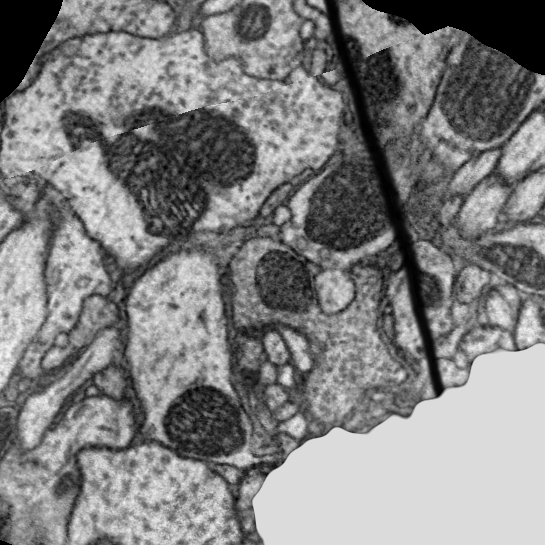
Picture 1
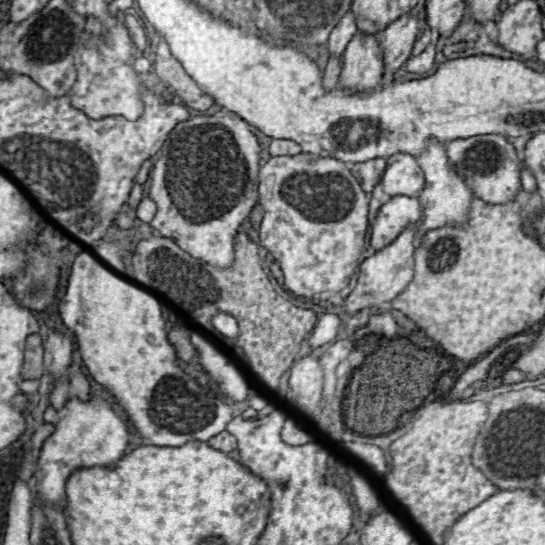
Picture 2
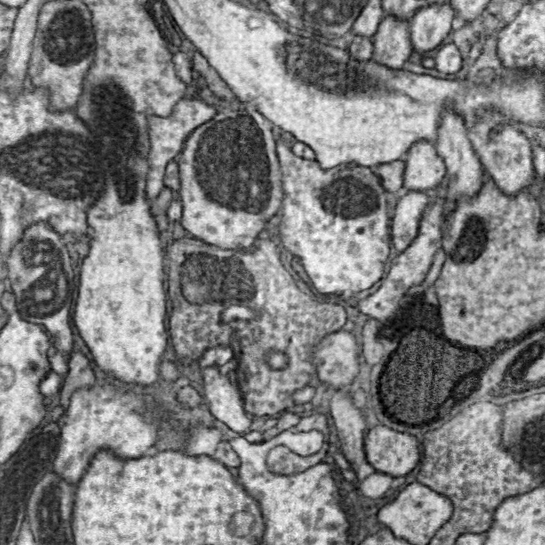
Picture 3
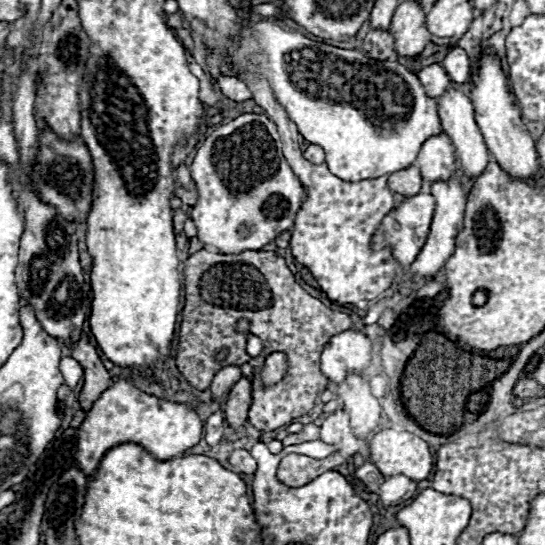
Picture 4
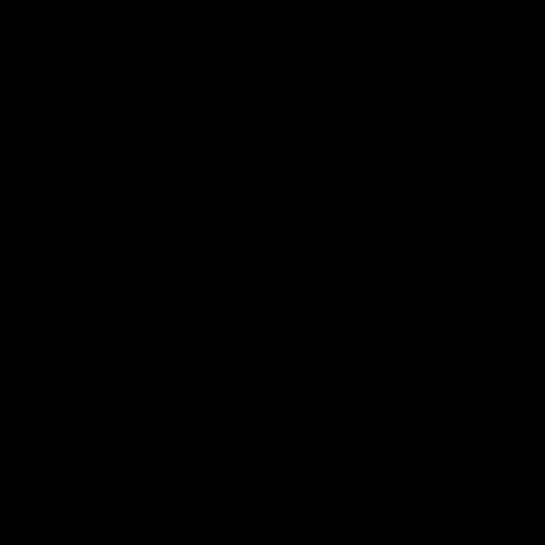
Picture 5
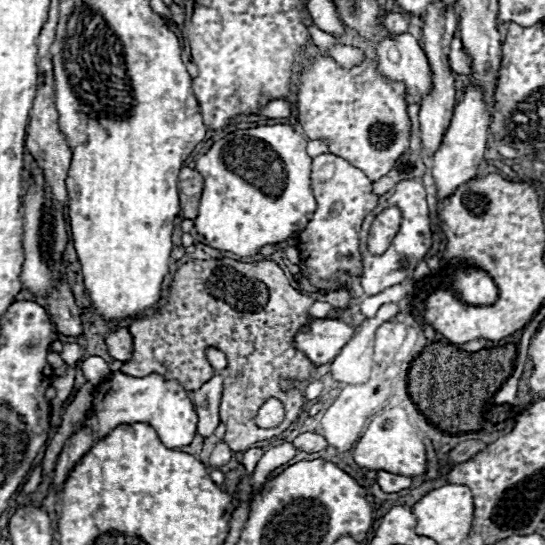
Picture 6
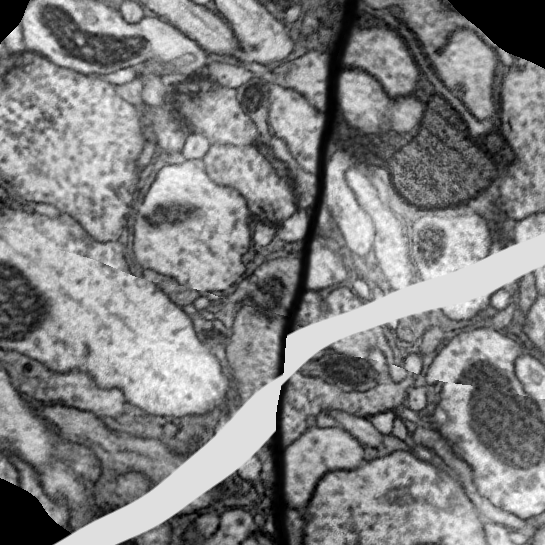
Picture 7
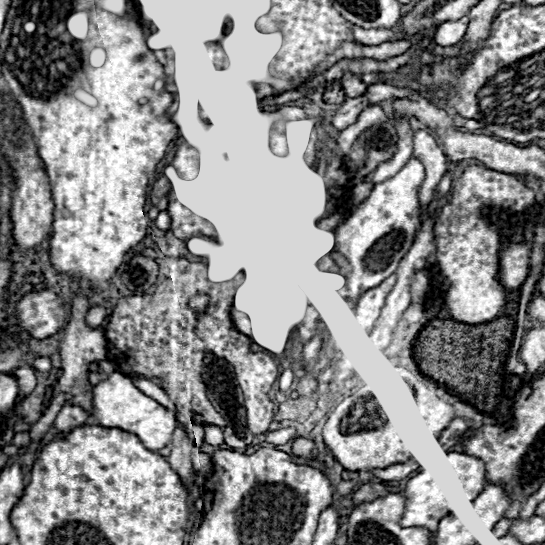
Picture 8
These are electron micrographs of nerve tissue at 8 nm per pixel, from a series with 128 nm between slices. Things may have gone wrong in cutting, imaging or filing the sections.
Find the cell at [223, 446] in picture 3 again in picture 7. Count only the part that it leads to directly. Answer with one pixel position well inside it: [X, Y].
[418, 400]

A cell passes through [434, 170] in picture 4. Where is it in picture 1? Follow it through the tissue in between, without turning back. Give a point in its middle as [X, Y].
[500, 310]

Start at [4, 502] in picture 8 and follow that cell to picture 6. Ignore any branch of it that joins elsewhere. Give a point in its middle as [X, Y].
[30, 531]

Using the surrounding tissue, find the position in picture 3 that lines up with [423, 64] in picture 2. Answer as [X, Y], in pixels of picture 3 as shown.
[448, 67]

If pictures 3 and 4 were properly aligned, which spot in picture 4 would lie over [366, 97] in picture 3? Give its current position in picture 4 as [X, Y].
[379, 105]

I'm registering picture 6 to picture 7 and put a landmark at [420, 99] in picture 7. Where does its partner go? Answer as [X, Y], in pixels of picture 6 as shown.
[502, 333]

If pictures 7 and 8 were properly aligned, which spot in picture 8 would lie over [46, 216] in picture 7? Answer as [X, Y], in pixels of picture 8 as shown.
[157, 59]

